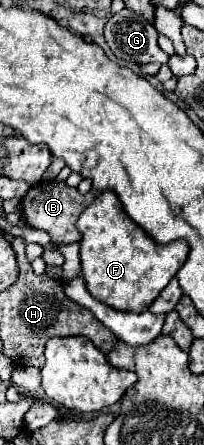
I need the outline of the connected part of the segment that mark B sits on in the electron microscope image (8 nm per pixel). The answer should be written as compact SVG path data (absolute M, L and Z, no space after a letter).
M41 181L27 191L25 199L21 201L21 205L23 205L21 213L23 213L29 227L47 231L51 235L51 241L55 241L55 243L75 243L75 241L81 239L81 233L77 231L77 219L83 213L83 209L93 203L93 199L95 199L93 191L81 195L77 189L67 187L67 183Z

